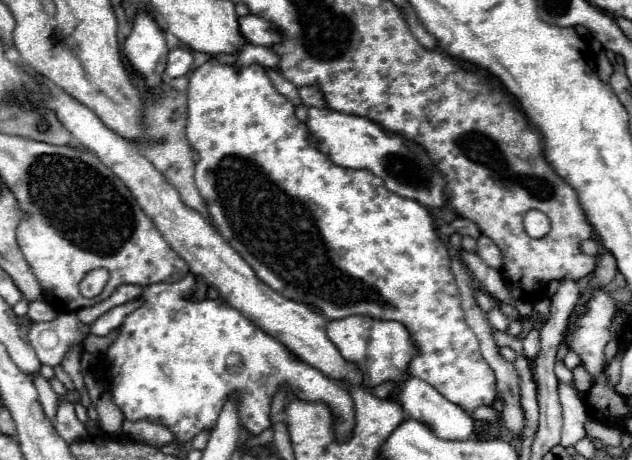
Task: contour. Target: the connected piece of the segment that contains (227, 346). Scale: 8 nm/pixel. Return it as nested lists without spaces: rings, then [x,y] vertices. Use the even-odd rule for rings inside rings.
[[[188,274],[186,278],[174,282],[174,284],[168,284],[168,282],[160,282],[160,284],[150,284],[150,286],[144,286],[142,288],[142,294],[140,294],[140,300],[142,304],[130,312],[122,326],[120,326],[120,332],[116,336],[116,340],[110,344],[108,352],[106,352],[106,380],[108,380],[108,386],[110,386],[110,392],[112,392],[112,402],[122,410],[124,418],[126,420],[150,420],[150,422],[156,422],[156,424],[162,424],[166,426],[168,430],[174,432],[174,436],[180,440],[180,442],[190,442],[196,434],[204,432],[204,430],[212,430],[212,424],[216,424],[216,416],[220,414],[220,408],[224,406],[224,400],[228,400],[228,396],[232,396],[232,392],[236,392],[240,396],[240,424],[254,436],[258,436],[260,432],[264,432],[266,428],[272,426],[272,420],[270,420],[270,404],[272,404],[272,396],[282,388],[282,384],[288,386],[288,396],[294,396],[298,400],[306,400],[306,402],[322,402],[330,408],[332,416],[334,416],[334,436],[338,442],[346,442],[352,434],[352,428],[354,428],[354,402],[352,402],[352,396],[348,392],[346,386],[338,386],[332,378],[324,376],[320,370],[304,364],[300,358],[296,358],[284,344],[280,344],[276,338],[268,336],[266,332],[262,332],[260,328],[256,328],[242,312],[238,312],[236,308],[232,308],[230,304],[226,304],[222,298],[216,298],[216,300],[186,300],[192,292],[194,292],[195,287],[195,276]]]

